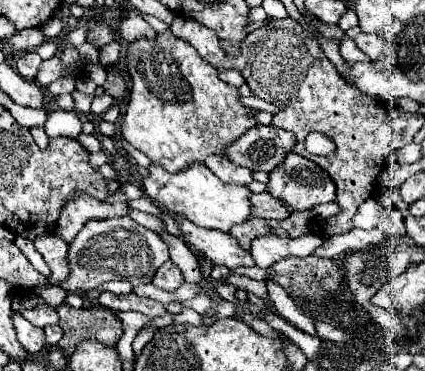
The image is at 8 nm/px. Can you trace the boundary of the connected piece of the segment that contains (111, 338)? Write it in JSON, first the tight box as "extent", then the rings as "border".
{"extent":[56,303,122,355],"border":[[[62,303],[56,307],[60,315],[60,327],[64,329],[64,339],[60,339],[58,347],[72,355],[76,349],[78,339],[92,339],[96,337],[104,345],[114,345],[122,337],[122,325],[116,319],[112,309],[106,307],[82,307],[74,309]]]}

